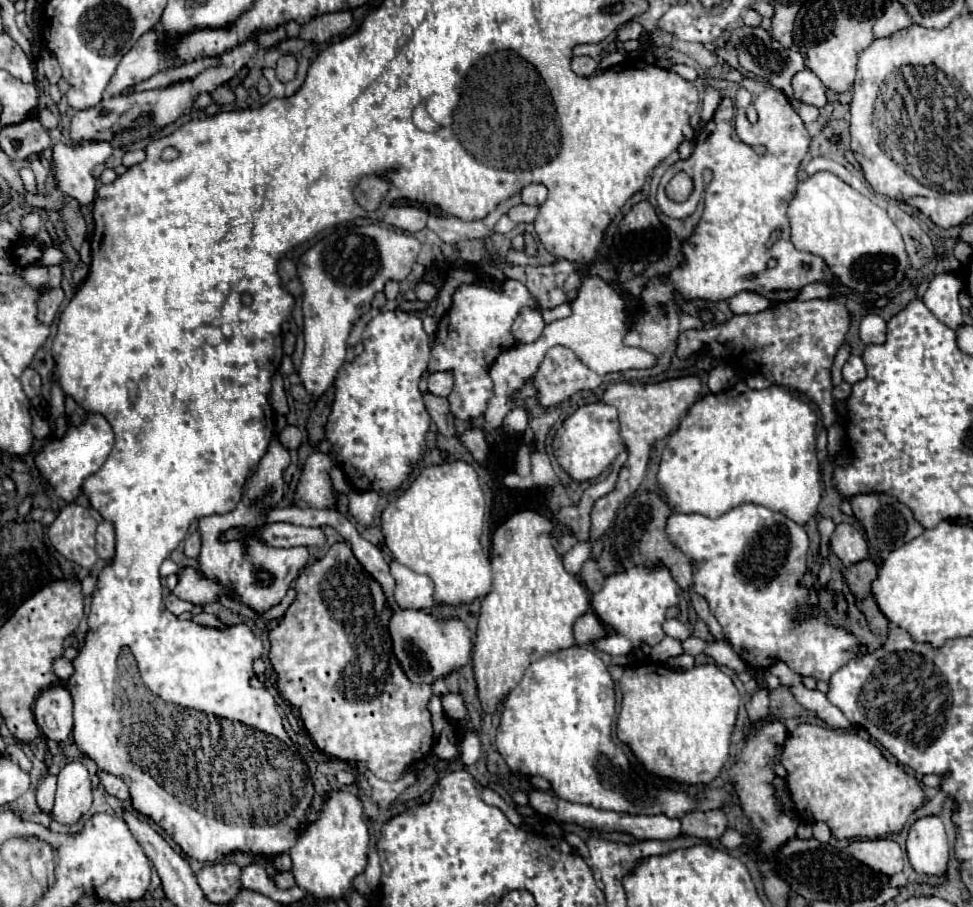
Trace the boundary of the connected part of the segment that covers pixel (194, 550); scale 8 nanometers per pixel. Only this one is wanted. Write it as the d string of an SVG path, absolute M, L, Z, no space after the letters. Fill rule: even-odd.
M199 532L189 534L183 540L183 544L185 544L185 556L187 558L199 558L199 550L201 550L201 536L199 536Z

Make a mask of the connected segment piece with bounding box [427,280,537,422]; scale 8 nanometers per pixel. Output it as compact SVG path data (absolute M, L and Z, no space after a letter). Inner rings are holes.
M507 280L503 292L495 292L483 284L463 284L455 290L451 308L439 320L427 368L431 374L445 370L453 374L455 386L449 394L449 406L455 418L473 422L485 414L489 400L493 398L493 380L489 378L489 370L501 352L517 346L511 326L523 306L537 308L537 302L517 280Z

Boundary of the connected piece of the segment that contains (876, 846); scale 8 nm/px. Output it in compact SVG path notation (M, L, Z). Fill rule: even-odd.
M855 840L847 850L875 872L893 876L903 870L903 850L893 840Z

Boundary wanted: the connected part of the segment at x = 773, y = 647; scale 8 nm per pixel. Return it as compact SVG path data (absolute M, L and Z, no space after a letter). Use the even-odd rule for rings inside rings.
M745 502L715 520L701 514L671 514L667 520L667 534L671 542L693 560L695 592L709 602L709 608L721 624L725 638L747 666L767 668L775 660L783 660L793 672L801 676L811 676L815 680L829 682L831 674L849 662L849 646L861 644L853 634L829 626L817 610L817 594L799 586L799 580L805 574L805 556L809 540L803 526L795 524L787 516L767 510L765 506ZM809 604L815 604L813 616L803 618ZM795 612L799 612L801 616L799 622L793 618Z

